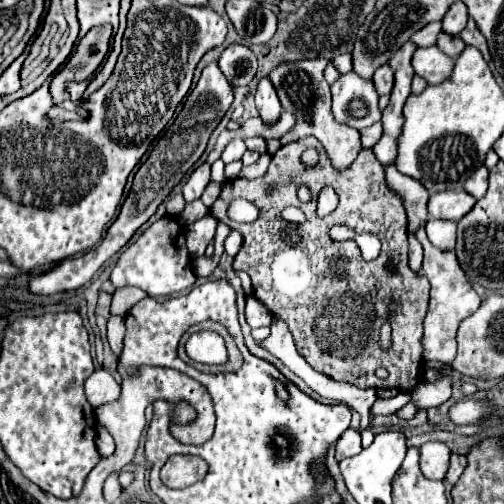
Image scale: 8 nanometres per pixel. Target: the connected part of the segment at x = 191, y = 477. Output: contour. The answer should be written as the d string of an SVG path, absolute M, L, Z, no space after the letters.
M172 456L162 466L162 482L168 488L186 488L202 480L208 472L208 464L198 456Z

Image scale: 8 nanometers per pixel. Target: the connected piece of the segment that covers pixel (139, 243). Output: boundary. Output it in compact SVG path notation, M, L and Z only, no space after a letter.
M164 216L156 220L134 244L130 244L118 258L110 282L114 288L124 286L136 286L144 290L148 296L170 296L174 292L192 288L196 282L194 270L192 270L192 258L186 250L186 238L184 228L176 222L172 216Z

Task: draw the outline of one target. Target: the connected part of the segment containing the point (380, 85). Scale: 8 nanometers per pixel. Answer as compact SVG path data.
M384 64L384 66L380 66L380 68L374 72L372 80L374 80L376 90L378 90L380 96L382 96L382 94L390 94L390 92L392 92L392 86L394 86L394 70L392 70L388 64Z

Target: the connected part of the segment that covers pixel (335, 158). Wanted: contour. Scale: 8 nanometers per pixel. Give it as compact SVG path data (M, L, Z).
M324 58L300 60L300 62L284 62L284 64L276 66L270 72L270 80L276 86L276 92L278 92L278 98L282 102L282 108L286 112L296 114L296 118L298 118L296 126L290 132L286 132L280 138L280 142L288 144L288 142L304 138L304 136L316 136L322 142L322 146L328 152L328 156L332 158L332 164L336 166L336 170L346 170L354 162L358 152L362 150L360 134L358 134L356 128L350 128L348 124L340 124L332 116L330 86L324 80L326 64L328 64L328 60L324 60Z

